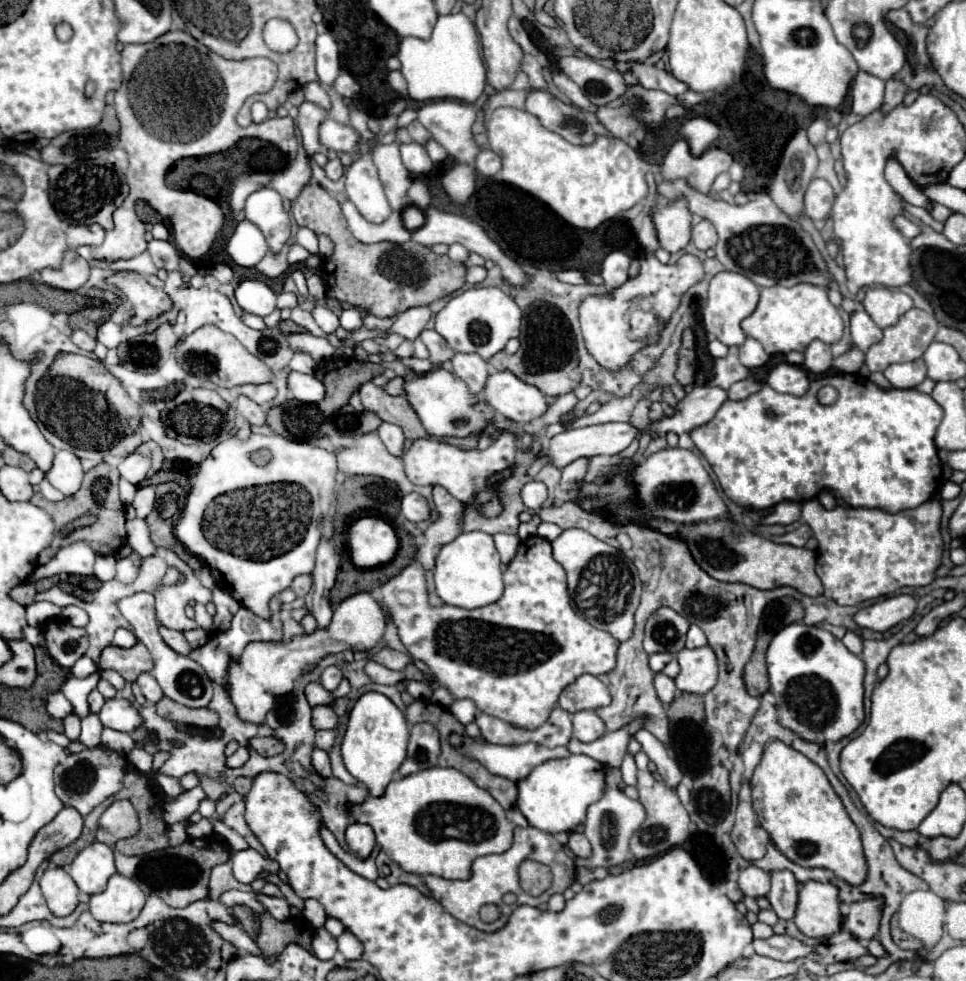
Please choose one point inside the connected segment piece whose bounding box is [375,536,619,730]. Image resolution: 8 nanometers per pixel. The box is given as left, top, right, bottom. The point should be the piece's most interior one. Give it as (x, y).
(513, 658)

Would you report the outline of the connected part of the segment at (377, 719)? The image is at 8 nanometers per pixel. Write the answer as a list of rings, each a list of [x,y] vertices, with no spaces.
[[[365,692],[349,712],[347,732],[341,744],[345,768],[369,788],[371,796],[381,796],[407,756],[407,740],[409,724],[403,712],[387,696],[379,692]]]

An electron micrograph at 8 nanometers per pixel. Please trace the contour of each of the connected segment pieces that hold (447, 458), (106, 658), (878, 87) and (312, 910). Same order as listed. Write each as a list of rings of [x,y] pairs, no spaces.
[[[503,432],[487,450],[461,450],[435,438],[421,438],[413,442],[409,452],[403,456],[403,462],[405,474],[413,484],[443,486],[451,496],[461,500],[465,508],[475,508],[483,516],[495,518],[503,512],[503,502],[499,486],[491,484],[491,476],[513,466],[515,450],[517,450],[515,436],[509,432]]]
[[[141,642],[129,650],[119,646],[109,646],[101,654],[99,668],[117,670],[125,680],[135,682],[139,674],[149,672],[153,668],[153,660],[149,656],[149,650]]]
[[[859,72],[851,84],[851,110],[861,116],[879,110],[883,104],[883,92],[885,82],[881,78]]]
[[[307,900],[303,906],[303,918],[307,922],[311,922],[315,928],[323,928],[325,926],[325,910],[321,908],[321,904],[317,904],[317,900]]]

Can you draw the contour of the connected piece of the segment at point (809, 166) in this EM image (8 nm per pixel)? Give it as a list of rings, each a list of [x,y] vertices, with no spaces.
[[[799,130],[787,144],[781,164],[769,188],[773,202],[789,216],[803,212],[803,194],[817,170],[817,152],[807,138],[807,130]]]

